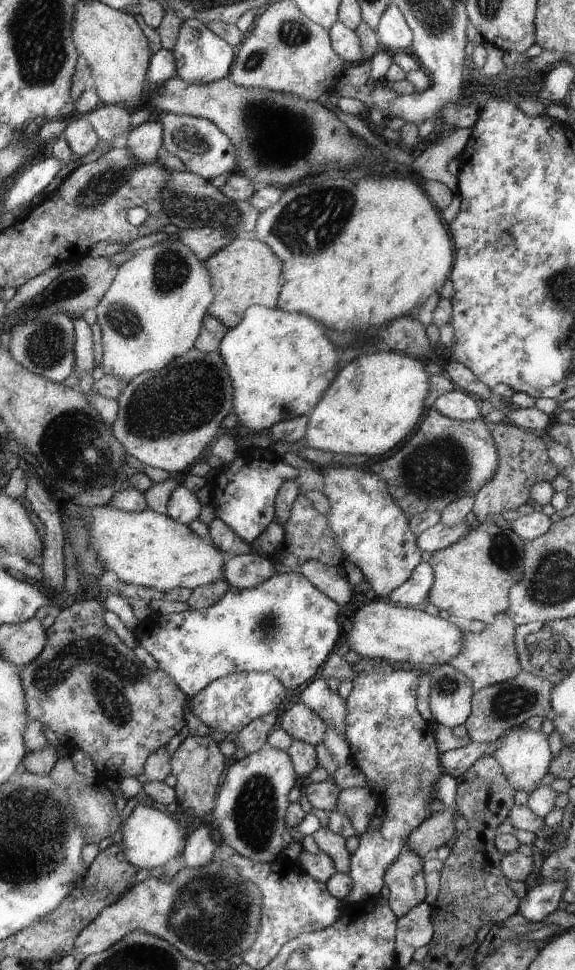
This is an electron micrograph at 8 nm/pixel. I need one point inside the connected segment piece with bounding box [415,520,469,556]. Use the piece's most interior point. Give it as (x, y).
(438, 536)

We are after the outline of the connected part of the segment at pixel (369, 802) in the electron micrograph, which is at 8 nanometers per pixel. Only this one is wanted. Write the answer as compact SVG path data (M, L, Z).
M345 788L339 792L335 810L349 818L353 830L361 836L365 830L369 830L369 822L377 806L379 800L369 792L369 788Z

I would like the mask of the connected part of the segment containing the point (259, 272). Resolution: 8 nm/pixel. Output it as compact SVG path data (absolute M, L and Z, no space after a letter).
M231 238L229 244L225 244L211 258L207 258L203 266L207 266L207 272L211 274L215 302L211 302L211 308L207 310L207 318L203 318L203 330L199 330L199 338L195 338L193 346L195 350L209 354L209 352L217 352L223 334L239 326L239 322L243 322L243 314L251 310L251 306L275 308L283 280L281 280L279 258L271 252L267 244L261 244L255 238L249 240Z

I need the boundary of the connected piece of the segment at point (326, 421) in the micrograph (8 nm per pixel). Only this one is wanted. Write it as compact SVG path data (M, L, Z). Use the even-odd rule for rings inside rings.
M375 352L375 354L361 354L353 358L347 366L339 370L335 382L327 386L323 398L315 404L315 410L307 414L307 428L303 436L303 446L331 452L331 454L349 454L349 456L381 456L393 446L397 446L413 428L423 414L423 400L429 392L429 374L427 362L419 356L403 356L399 352Z

